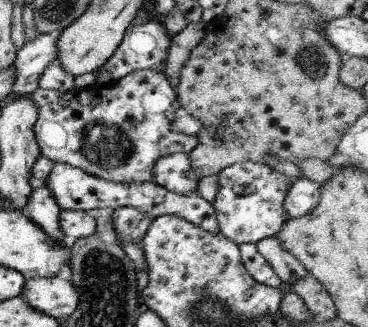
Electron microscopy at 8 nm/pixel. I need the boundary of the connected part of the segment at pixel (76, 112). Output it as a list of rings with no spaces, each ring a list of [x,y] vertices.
[[[136,70],[130,72],[127,76],[120,78],[118,81],[113,81],[111,84],[101,85],[93,84],[84,89],[75,89],[73,92],[62,93],[51,89],[42,89],[38,87],[37,90],[30,94],[32,101],[38,107],[38,117],[34,124],[34,131],[36,141],[40,146],[40,154],[43,157],[47,157],[52,160],[55,164],[67,163],[68,165],[80,168],[90,175],[95,175],[107,180],[112,180],[120,183],[142,183],[145,181],[154,181],[153,167],[155,161],[161,158],[163,155],[173,153],[190,153],[199,142],[197,135],[186,135],[184,132],[174,131],[172,125],[174,124],[174,118],[176,112],[181,108],[180,102],[178,101],[178,94],[176,89],[171,86],[169,79],[163,73],[158,73],[152,70]]]

